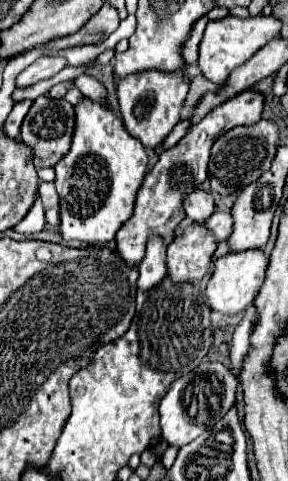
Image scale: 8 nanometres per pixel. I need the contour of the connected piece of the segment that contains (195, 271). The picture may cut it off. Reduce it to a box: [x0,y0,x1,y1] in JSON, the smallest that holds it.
[168,224,216,284]

